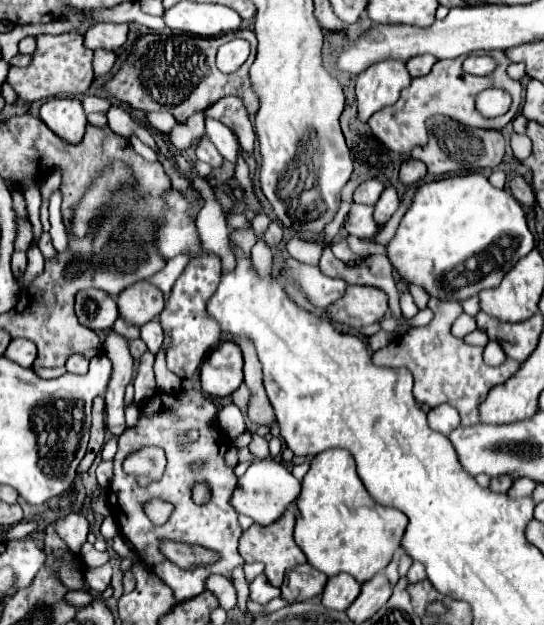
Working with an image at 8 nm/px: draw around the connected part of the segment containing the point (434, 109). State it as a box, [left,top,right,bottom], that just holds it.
[368,51,522,153]

